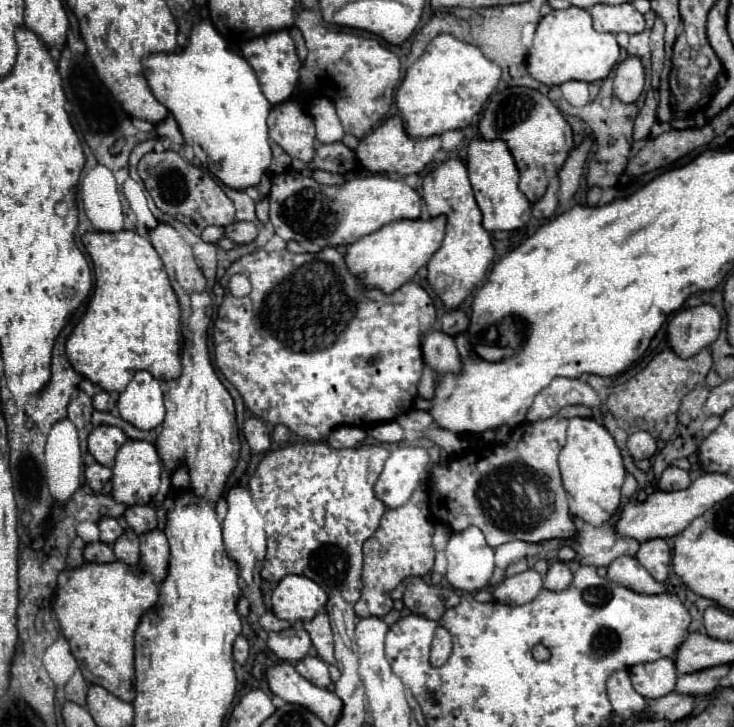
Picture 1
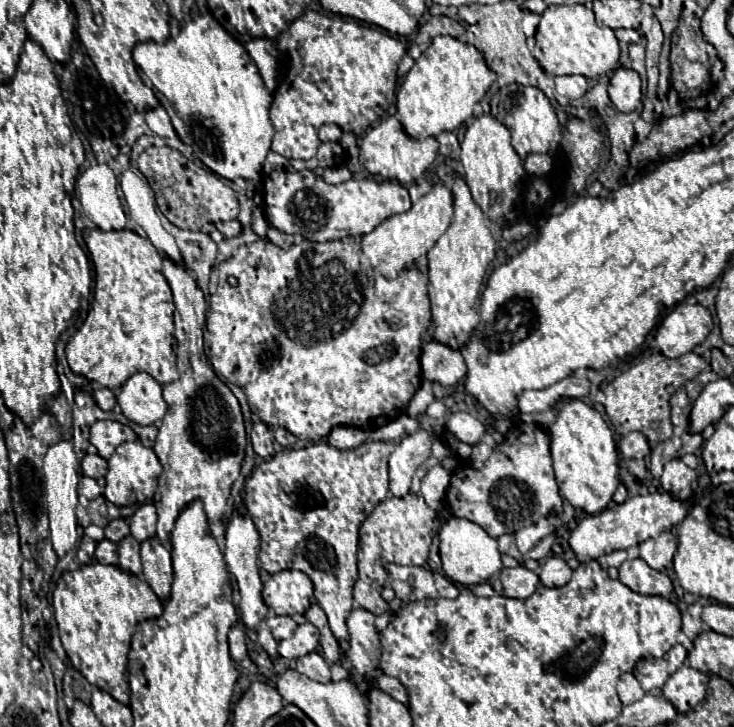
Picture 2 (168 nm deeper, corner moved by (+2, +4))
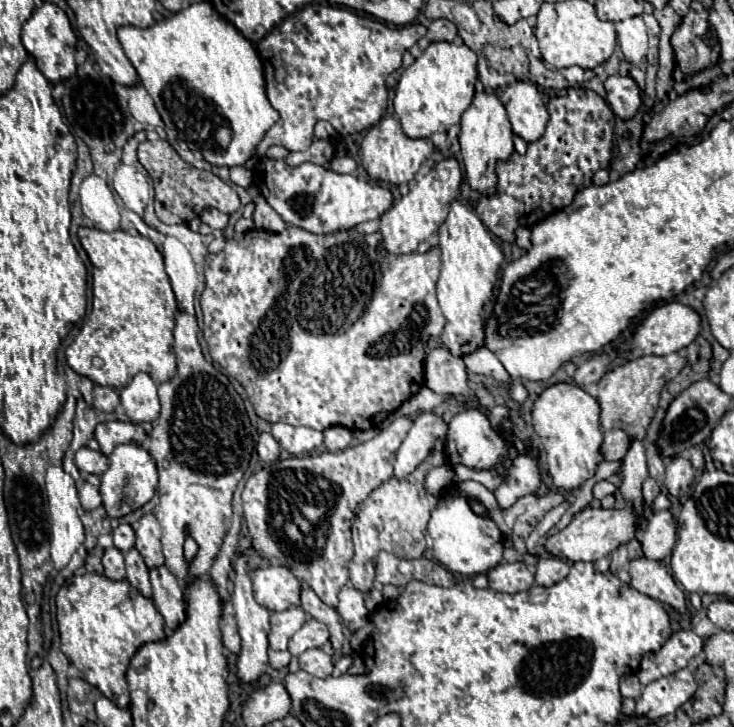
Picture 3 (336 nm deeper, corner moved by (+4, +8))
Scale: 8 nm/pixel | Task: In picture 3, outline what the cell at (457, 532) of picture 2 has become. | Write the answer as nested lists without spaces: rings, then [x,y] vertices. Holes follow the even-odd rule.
[[[441,496],[433,508],[427,532],[433,538],[433,556],[451,572],[465,576],[485,574],[503,562],[503,534],[491,516],[479,516],[471,508],[471,498]]]

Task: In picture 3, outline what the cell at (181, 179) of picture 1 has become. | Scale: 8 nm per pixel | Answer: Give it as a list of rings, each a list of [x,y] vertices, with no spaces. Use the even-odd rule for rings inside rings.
[[[163,140],[141,142],[139,144],[139,162],[145,166],[145,170],[153,178],[155,214],[163,224],[187,224],[197,214],[201,214],[201,210],[205,210],[205,208],[217,208],[225,214],[233,214],[241,206],[237,192],[229,184],[225,184],[213,172],[197,170],[197,168],[185,164],[177,156],[177,152],[171,148],[169,142],[163,142]]]

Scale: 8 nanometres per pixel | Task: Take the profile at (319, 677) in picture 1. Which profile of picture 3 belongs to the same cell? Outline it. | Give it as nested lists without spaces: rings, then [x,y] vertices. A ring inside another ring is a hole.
[[[311,648],[309,652],[303,652],[299,656],[299,666],[301,666],[301,670],[305,670],[317,678],[325,678],[333,672],[331,656],[319,648]]]

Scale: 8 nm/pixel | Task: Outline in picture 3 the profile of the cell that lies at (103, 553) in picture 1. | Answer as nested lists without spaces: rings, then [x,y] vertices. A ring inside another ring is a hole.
[[[117,548],[105,550],[103,566],[105,566],[105,576],[109,576],[109,580],[123,580],[125,578],[125,560]]]

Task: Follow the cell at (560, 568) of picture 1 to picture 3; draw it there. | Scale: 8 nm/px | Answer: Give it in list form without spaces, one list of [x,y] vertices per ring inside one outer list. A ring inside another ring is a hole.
[[[547,558],[539,560],[537,572],[535,572],[535,582],[539,586],[553,586],[561,582],[569,574],[569,564],[563,562],[561,558]]]

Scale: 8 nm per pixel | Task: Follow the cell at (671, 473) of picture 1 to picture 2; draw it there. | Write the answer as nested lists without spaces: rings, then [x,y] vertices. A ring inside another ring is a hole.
[[[679,458],[667,460],[663,466],[663,474],[659,476],[661,488],[669,494],[679,494],[683,488],[687,488],[693,482],[693,470],[689,470]]]

